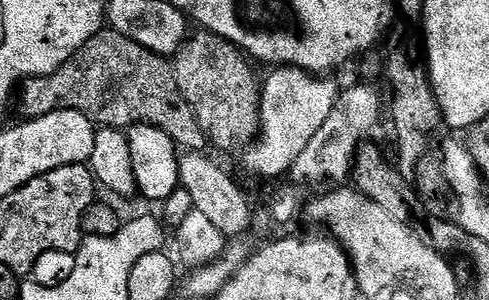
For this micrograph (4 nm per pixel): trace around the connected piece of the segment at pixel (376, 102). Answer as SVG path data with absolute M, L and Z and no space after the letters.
M358 84L355 88L350 88L341 93L335 104L332 114L328 115L328 120L317 131L316 136L308 142L307 149L296 158L296 162L292 169L292 176L298 180L307 180L310 184L322 184L325 180L338 180L334 182L342 182L342 180L351 175L354 167L354 158L358 154L358 149L362 147L366 136L378 124L378 119L382 116L382 96L374 88L369 88L366 84Z

